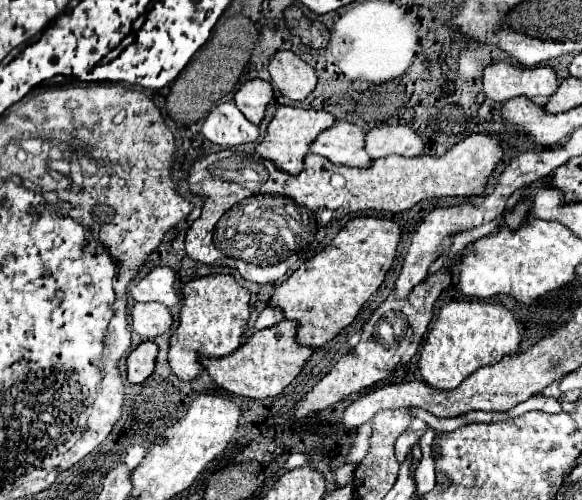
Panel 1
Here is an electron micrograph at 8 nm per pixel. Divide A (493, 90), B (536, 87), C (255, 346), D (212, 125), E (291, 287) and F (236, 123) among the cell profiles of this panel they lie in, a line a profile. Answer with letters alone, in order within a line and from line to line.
A B
C
D F
E

